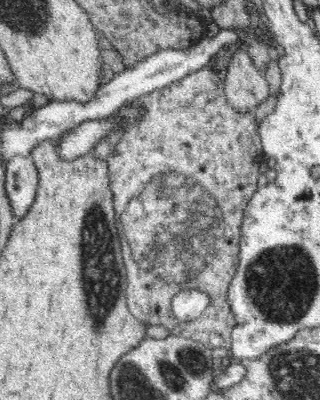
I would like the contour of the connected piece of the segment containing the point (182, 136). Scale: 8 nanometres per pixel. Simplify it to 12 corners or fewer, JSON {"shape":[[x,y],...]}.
{"shape":[[210,68],[142,95],[107,157],[129,312],[227,289],[263,160]]}

